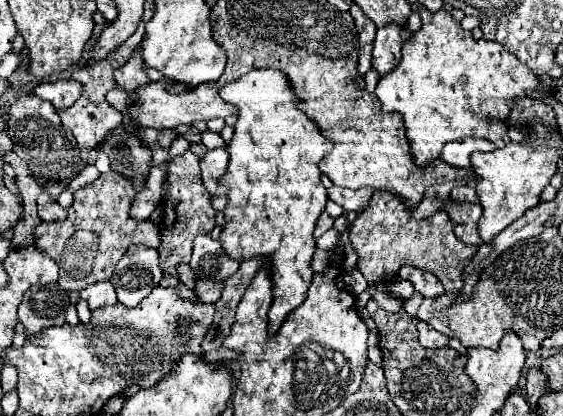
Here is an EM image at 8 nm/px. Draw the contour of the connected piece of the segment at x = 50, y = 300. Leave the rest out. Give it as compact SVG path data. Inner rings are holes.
M58 283L30 287L18 307L18 317L26 327L26 335L36 335L52 325L64 325L64 311L68 305L68 293L60 289Z

